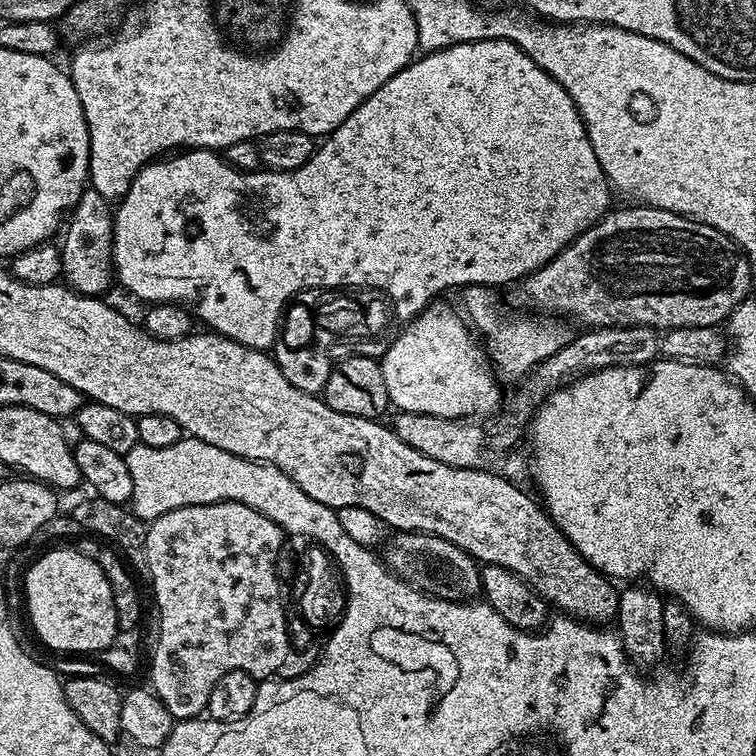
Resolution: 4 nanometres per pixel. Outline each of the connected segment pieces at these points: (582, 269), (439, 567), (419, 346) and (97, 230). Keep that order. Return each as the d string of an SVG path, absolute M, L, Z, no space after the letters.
M628 206L632 208L620 208L617 210L609 211L608 215L598 221L594 226L590 226L587 230L580 233L576 239L571 240L569 244L565 248L561 250L556 257L550 262L546 262L542 265L536 272L532 272L528 276L524 277L522 281L522 287L524 287L524 292L528 295L528 300L533 304L536 308L541 308L540 312L544 314L551 314L556 318L566 318L562 316L569 316L572 320L577 320L578 323L584 324L585 329L593 330L596 328L625 328L626 326L634 326L637 324L638 326L646 326L647 328L654 328L657 330L669 330L678 327L710 327L710 326L720 326L727 321L728 317L732 315L732 312L735 308L738 307L742 303L743 300L749 299L750 293L748 292L752 288L752 268L753 265L750 263L747 256L741 252L740 247L731 240L726 234L722 234L718 230L714 230L714 226L706 226L702 222L698 222L697 220L689 220L687 216L679 216L678 214L674 214L673 212L667 212L666 210L662 210L661 208L650 208L647 206Z
M396 532L382 559L393 576L401 576L404 583L424 593L425 597L437 596L443 600L471 601L481 595L481 565L469 552L464 552L446 538L431 536L429 532Z
M433 302L419 316L408 321L402 331L392 341L392 345L379 357L382 378L386 378L386 394L389 405L401 412L430 414L438 418L463 420L465 418L480 418L487 412L495 413L501 407L500 388L497 377L486 366L486 356L481 345L476 345L473 329L467 323L460 321L458 313L452 311L444 302Z
M88 186L78 198L76 207L70 213L70 219L66 224L66 231L63 233L64 244L60 251L62 258L62 280L67 287L74 292L81 292L84 296L94 296L97 298L105 295L111 284L114 284L114 269L112 267L112 218L114 215L113 205L106 198L102 198L102 194L98 194L96 189Z

